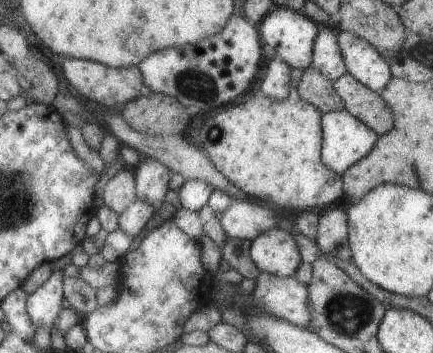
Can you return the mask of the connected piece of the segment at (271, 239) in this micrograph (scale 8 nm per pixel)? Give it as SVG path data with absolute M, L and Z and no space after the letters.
M284 226L268 229L252 240L250 256L261 272L282 278L293 276L302 262L298 243Z

